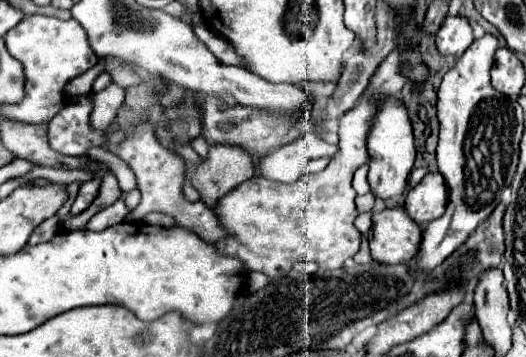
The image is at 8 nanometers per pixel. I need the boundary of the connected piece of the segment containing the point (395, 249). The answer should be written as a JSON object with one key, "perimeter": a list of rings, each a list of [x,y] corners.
{"perimeter":[[[402,208],[374,212],[372,222],[368,240],[376,262],[400,264],[416,258],[422,242],[422,228],[412,222]]]}

